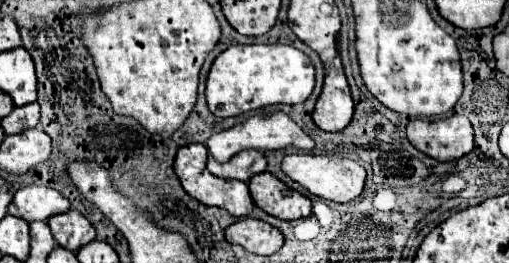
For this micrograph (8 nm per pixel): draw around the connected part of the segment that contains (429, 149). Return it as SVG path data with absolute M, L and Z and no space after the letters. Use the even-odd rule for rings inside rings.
M465 116L435 122L411 120L407 124L407 140L437 162L451 162L473 150L473 128Z

